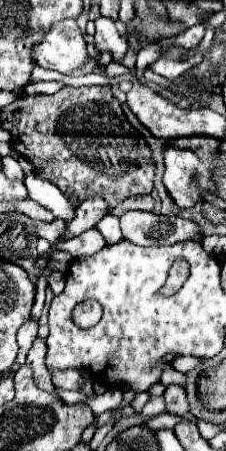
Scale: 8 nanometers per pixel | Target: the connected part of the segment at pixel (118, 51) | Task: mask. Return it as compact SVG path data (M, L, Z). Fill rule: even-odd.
M102 16L94 24L96 24L94 48L98 50L98 54L110 52L114 62L122 62L128 52L128 42L126 42L126 38L120 36L120 32L116 30L116 24L108 18L102 18Z

